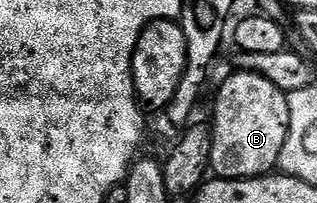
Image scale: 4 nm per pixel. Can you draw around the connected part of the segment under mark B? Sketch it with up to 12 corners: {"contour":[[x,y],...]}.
{"contour":[[232,71],[212,109],[211,172],[271,174],[288,94]]}

